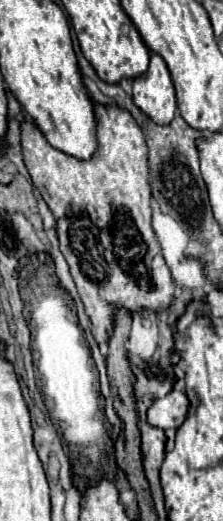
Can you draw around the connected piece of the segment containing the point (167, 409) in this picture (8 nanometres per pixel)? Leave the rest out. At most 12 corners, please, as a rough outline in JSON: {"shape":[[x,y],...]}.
{"shape":[[174,366],[176,383],[154,401],[148,423],[178,429],[190,411],[185,373]]}

